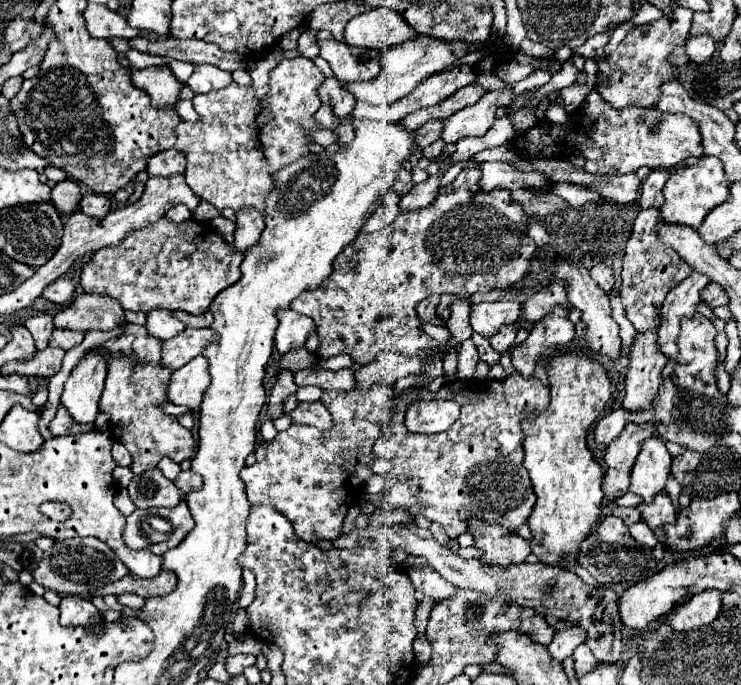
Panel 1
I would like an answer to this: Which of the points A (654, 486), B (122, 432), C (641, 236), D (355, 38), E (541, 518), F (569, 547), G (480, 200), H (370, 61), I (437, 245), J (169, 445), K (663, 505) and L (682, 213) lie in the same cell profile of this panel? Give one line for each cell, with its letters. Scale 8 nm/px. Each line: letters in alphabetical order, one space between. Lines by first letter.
A
B J
C
D
E F
G I
H
K
L

